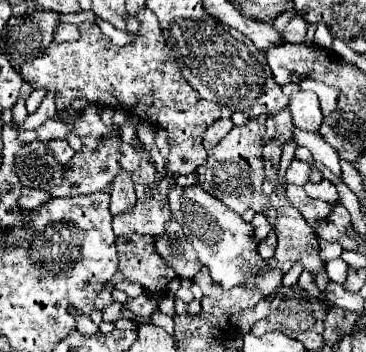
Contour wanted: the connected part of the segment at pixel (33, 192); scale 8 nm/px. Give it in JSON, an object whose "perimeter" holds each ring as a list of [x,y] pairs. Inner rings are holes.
{"perimeter":[[[23,187],[23,193],[21,193],[21,197],[19,197],[19,201],[17,201],[17,203],[19,203],[19,207],[21,207],[21,209],[33,211],[33,209],[39,209],[41,205],[45,205],[49,199],[51,199],[51,193],[49,193],[49,191]]]}

